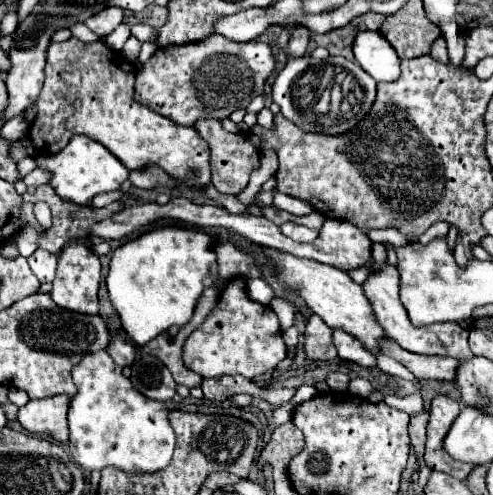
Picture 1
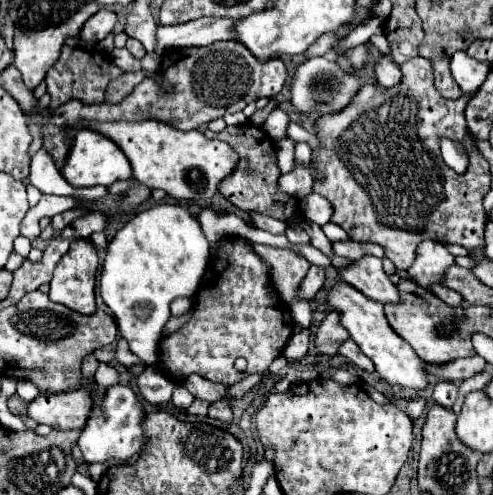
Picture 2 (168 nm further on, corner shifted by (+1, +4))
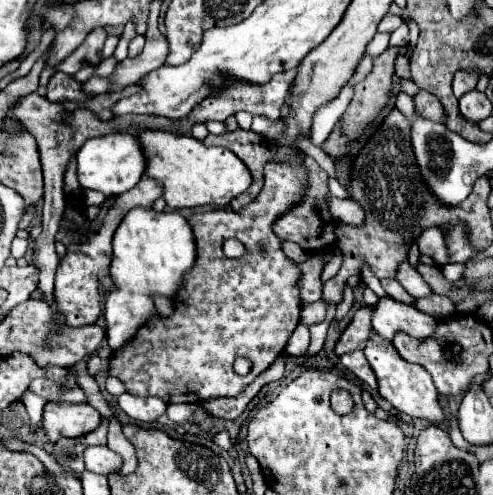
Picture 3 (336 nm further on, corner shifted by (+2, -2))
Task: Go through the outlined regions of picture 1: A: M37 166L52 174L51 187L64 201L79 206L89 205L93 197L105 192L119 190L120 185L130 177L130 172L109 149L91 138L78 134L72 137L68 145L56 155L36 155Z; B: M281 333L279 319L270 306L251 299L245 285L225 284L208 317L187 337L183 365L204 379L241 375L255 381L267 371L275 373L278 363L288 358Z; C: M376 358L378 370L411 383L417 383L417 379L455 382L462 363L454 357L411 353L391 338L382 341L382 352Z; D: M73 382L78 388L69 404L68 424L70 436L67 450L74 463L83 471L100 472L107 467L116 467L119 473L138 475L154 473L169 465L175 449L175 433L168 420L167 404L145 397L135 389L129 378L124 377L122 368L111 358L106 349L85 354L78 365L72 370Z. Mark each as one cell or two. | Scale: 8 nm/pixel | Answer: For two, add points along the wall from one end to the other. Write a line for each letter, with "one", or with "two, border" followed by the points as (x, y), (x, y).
A: one
B: one
C: two, border (381, 353), (387, 354), (400, 362), (417, 378)
D: one

